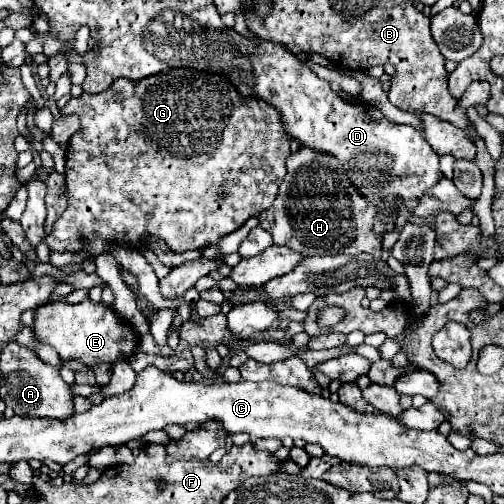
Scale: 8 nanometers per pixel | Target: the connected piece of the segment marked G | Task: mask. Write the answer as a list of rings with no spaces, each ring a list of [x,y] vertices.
[[[177,67],[175,71],[165,71],[163,75],[149,75],[139,83],[131,83],[131,79],[117,79],[107,91],[81,97],[73,97],[63,109],[61,115],[77,115],[81,121],[81,131],[71,135],[67,143],[67,165],[65,165],[65,181],[71,195],[71,203],[67,211],[55,221],[53,235],[57,239],[89,239],[93,235],[111,241],[111,243],[127,243],[137,245],[143,243],[147,235],[161,237],[173,251],[187,249],[203,249],[215,245],[223,235],[241,227],[249,217],[257,217],[261,211],[273,205],[279,185],[285,179],[285,159],[291,153],[291,137],[283,131],[283,121],[279,119],[279,111],[261,99],[243,99],[237,87],[231,87],[229,79],[219,73],[207,71],[191,71],[187,67]]]

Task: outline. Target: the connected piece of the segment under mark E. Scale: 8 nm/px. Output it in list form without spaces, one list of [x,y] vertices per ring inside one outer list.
[[[51,301],[35,311],[35,335],[41,343],[55,347],[59,357],[65,359],[79,359],[87,367],[97,367],[107,363],[113,367],[117,361],[131,357],[139,345],[141,335],[137,335],[135,327],[121,319],[117,311],[103,303],[81,301],[81,303],[67,303],[67,301]]]

